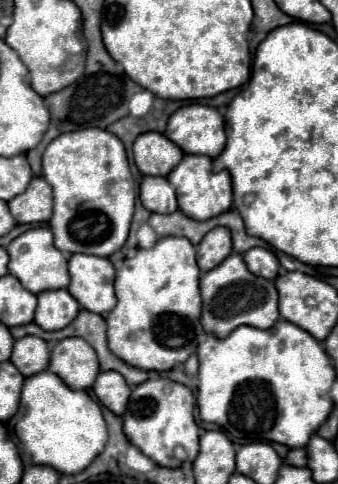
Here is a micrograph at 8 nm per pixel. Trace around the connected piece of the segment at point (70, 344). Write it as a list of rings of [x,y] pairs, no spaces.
[[[63,338],[51,348],[49,372],[57,374],[71,390],[87,390],[99,374],[95,350],[83,338]]]

